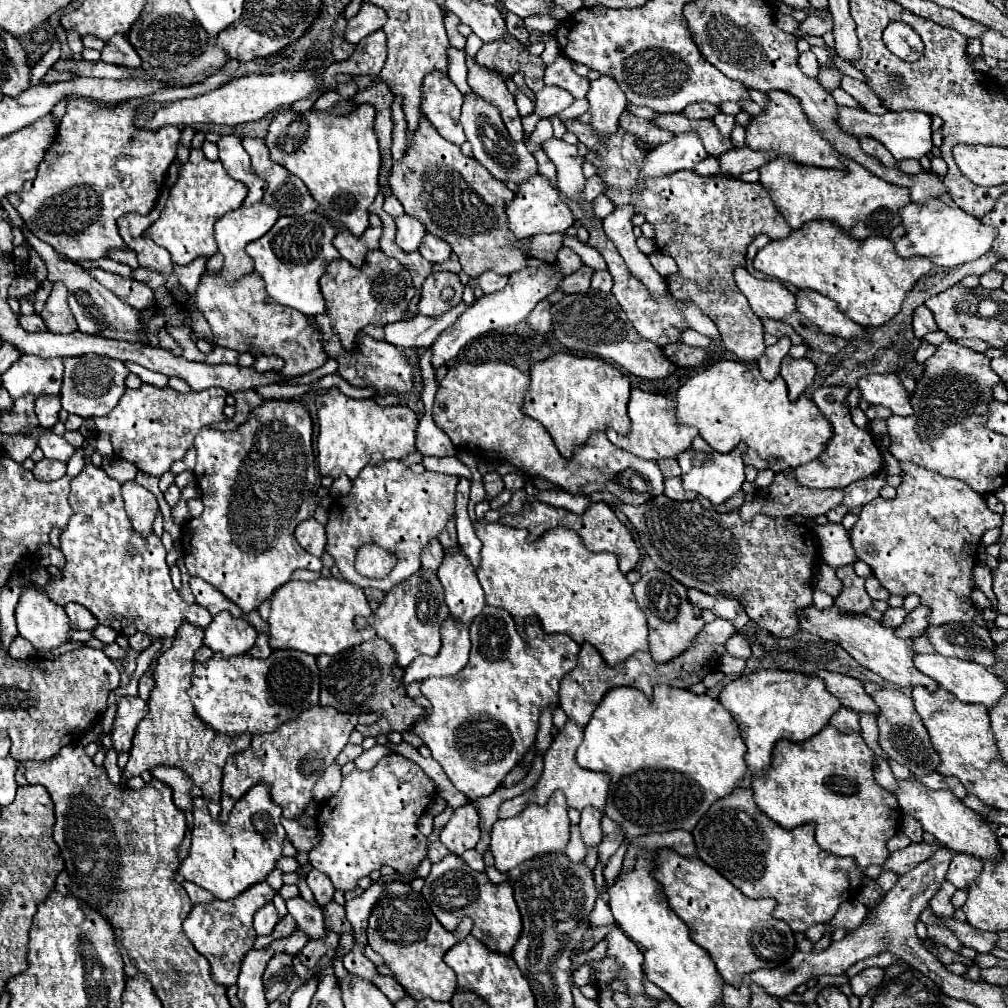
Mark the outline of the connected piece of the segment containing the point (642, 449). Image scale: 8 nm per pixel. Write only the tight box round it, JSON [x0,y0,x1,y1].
[607,389,697,459]

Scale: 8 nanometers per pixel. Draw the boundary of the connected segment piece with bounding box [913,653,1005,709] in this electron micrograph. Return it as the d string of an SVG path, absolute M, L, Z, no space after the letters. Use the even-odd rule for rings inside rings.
M931 653L931 655L915 655L913 663L921 673L929 675L931 679L935 679L941 687L951 691L963 703L981 703L987 709L991 709L991 707L995 707L995 703L999 701L999 697L1005 691L1003 683L987 667L983 667L983 665L979 665L975 661L961 661L961 659L943 657L939 653ZM957 687L959 687L959 691L957 691Z

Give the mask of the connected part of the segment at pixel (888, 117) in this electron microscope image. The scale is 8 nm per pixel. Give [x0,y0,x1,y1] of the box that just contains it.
[839,107,933,159]

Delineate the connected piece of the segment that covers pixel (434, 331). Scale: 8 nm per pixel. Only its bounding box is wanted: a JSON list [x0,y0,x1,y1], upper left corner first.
[385,301,469,349]

